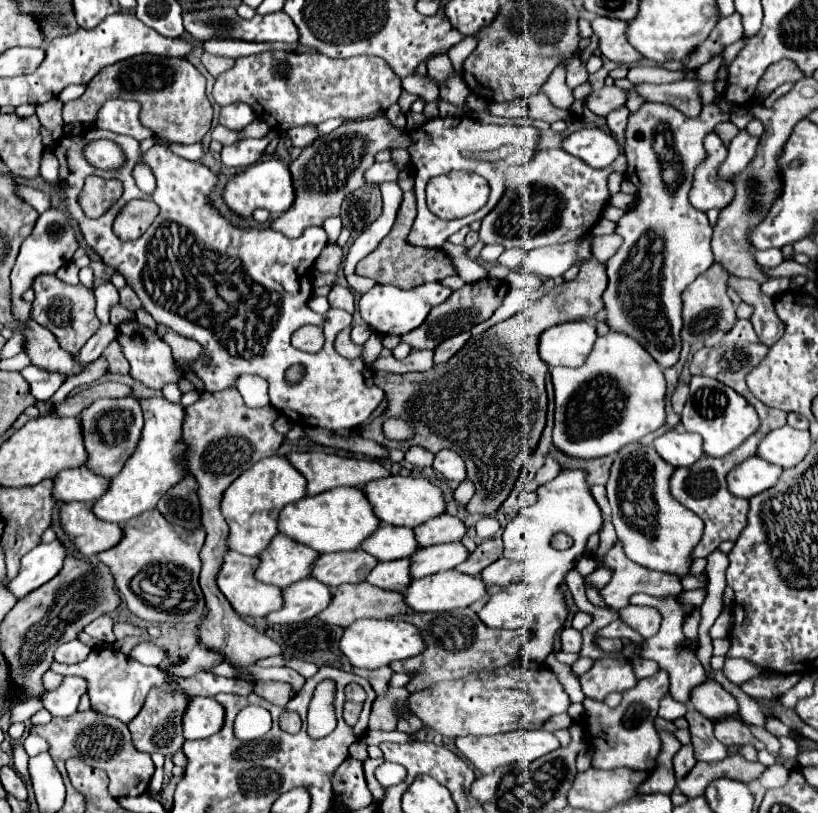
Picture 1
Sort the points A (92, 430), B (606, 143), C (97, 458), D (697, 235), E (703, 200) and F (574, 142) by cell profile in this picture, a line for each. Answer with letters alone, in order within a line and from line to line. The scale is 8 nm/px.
A C
B F
D
E

